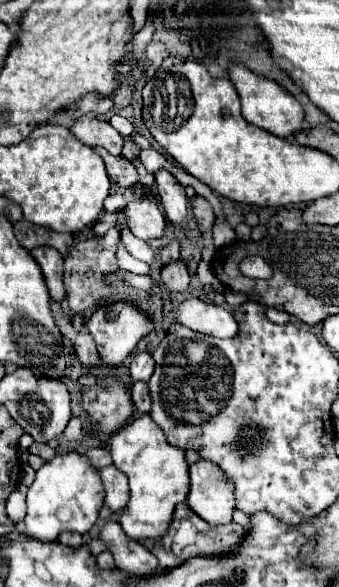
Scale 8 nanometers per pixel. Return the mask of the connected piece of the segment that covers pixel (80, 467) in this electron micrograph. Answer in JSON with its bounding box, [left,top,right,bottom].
[23,452,103,542]

